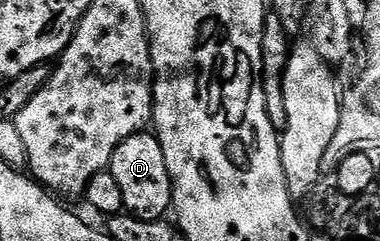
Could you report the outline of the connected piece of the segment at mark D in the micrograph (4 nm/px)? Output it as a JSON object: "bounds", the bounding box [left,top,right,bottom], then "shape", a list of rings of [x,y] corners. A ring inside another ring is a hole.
{"bounds":[107,133,173,220],"shape":[[[156,133],[132,134],[130,138],[123,140],[119,144],[119,148],[115,148],[107,172],[111,176],[115,176],[115,181],[119,184],[119,192],[123,194],[125,210],[132,214],[133,217],[152,218],[154,220],[161,220],[166,217],[165,209],[168,211],[173,205],[173,186],[169,182],[169,173],[163,160],[163,148],[159,144]]]}

